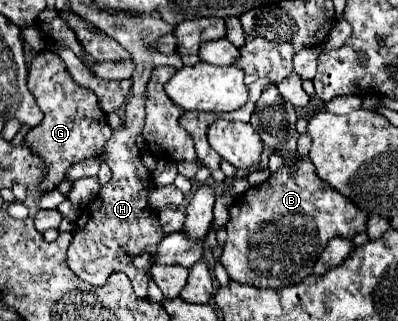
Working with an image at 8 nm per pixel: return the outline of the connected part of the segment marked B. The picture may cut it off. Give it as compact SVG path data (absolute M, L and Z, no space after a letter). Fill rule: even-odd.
M300 160L296 164L284 164L264 184L252 186L234 202L234 206L230 208L228 240L224 244L220 262L234 282L252 284L256 288L284 288L298 284L312 274L312 264L318 260L320 252L324 252L324 246L330 238L354 238L364 230L366 216L348 198L324 184L324 180L316 176L310 160Z

